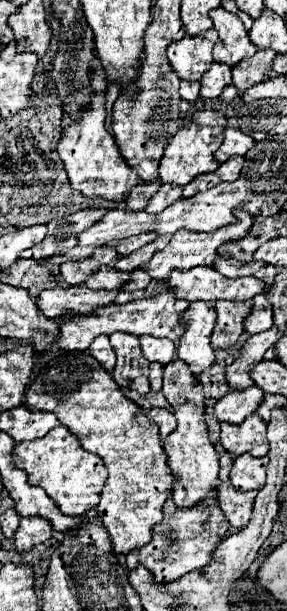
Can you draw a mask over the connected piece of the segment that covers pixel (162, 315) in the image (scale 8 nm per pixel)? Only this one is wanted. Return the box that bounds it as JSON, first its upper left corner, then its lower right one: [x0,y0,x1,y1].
[57,291,189,351]

